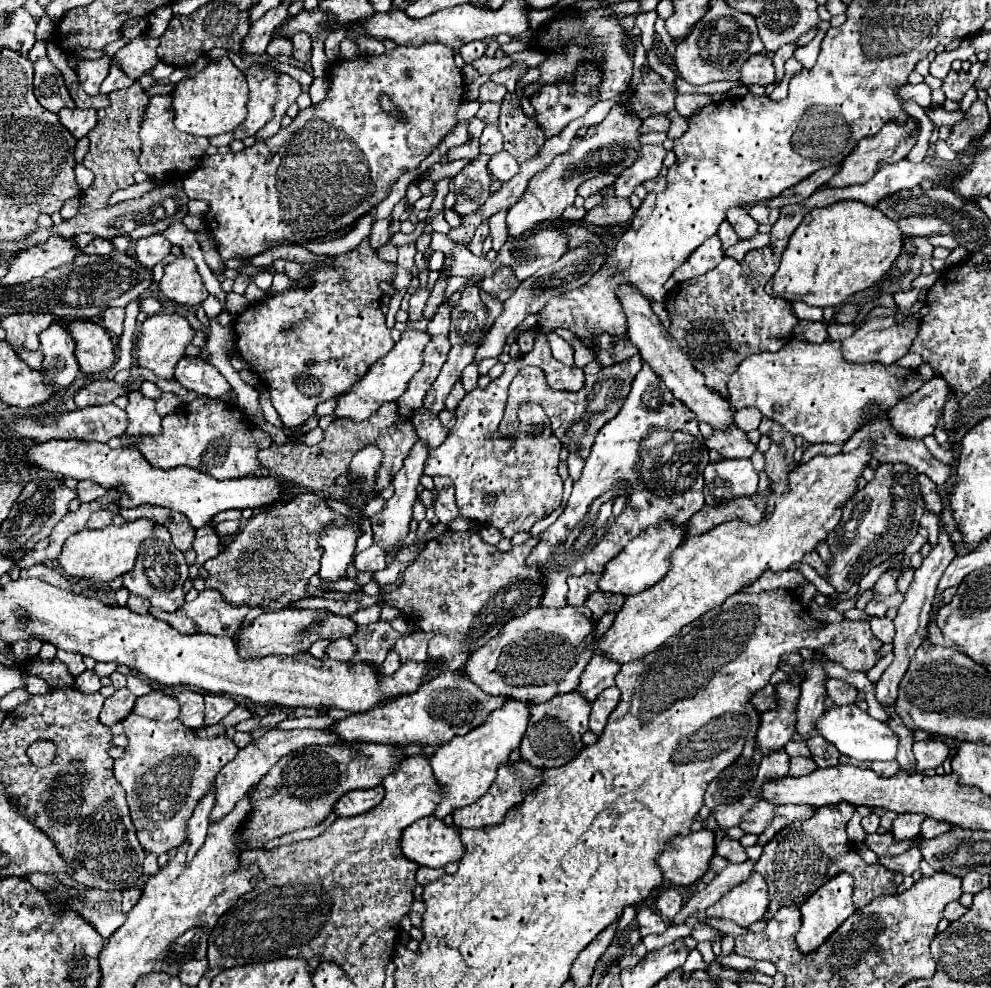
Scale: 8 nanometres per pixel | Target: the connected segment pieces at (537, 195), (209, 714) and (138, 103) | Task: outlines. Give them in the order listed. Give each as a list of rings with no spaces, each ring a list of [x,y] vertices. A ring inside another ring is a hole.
[[[618,104],[614,112],[610,112],[600,124],[590,126],[588,134],[574,140],[566,154],[556,156],[542,172],[530,178],[526,192],[508,210],[508,216],[506,216],[508,234],[520,236],[528,230],[534,230],[542,224],[552,224],[558,218],[562,218],[562,212],[574,204],[576,188],[582,184],[582,180],[588,180],[604,172],[620,176],[624,168],[634,164],[634,156],[638,156],[638,148],[640,148],[638,124],[642,124],[642,120],[632,116],[626,108],[620,108]]]
[[[206,694],[206,716],[204,724],[212,726],[218,724],[226,714],[230,714],[236,708],[236,700],[230,696],[216,696],[216,694]]]
[[[136,80],[132,86],[114,90],[108,94],[110,106],[98,110],[98,124],[96,128],[88,134],[90,140],[90,150],[84,156],[84,166],[94,172],[94,182],[84,190],[80,198],[80,208],[78,214],[88,214],[92,210],[100,210],[108,204],[108,198],[120,190],[128,188],[134,184],[134,172],[140,168],[138,166],[138,156],[140,156],[140,126],[146,114],[146,106],[150,102],[150,94],[140,86]]]

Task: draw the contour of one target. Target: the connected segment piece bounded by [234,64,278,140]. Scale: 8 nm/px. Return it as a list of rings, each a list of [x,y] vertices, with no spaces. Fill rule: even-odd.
[[[256,64],[246,72],[248,88],[250,88],[250,96],[246,104],[248,116],[238,128],[234,128],[234,140],[254,136],[270,120],[270,112],[272,112],[274,96],[276,96],[274,76],[278,76],[278,72],[264,70],[264,64]]]

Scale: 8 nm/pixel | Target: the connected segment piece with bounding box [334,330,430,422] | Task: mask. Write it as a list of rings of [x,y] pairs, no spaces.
[[[416,330],[402,332],[400,342],[396,342],[396,346],[382,360],[374,362],[368,368],[368,372],[348,392],[344,392],[344,394],[340,394],[336,398],[334,416],[336,418],[350,418],[350,420],[362,422],[362,420],[370,418],[384,402],[398,400],[398,396],[402,396],[402,392],[406,390],[410,378],[422,366],[422,350],[424,350],[424,346],[428,342],[430,342],[430,338],[426,336],[426,332],[416,332]]]

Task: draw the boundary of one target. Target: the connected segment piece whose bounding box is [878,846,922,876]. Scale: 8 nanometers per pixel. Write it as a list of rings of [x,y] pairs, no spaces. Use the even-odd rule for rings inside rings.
[[[910,848],[908,852],[896,856],[896,858],[878,858],[880,864],[884,868],[890,868],[892,872],[896,874],[902,874],[902,876],[910,876],[914,870],[918,870],[920,866],[920,860],[922,860],[922,854],[918,852],[918,848]]]

